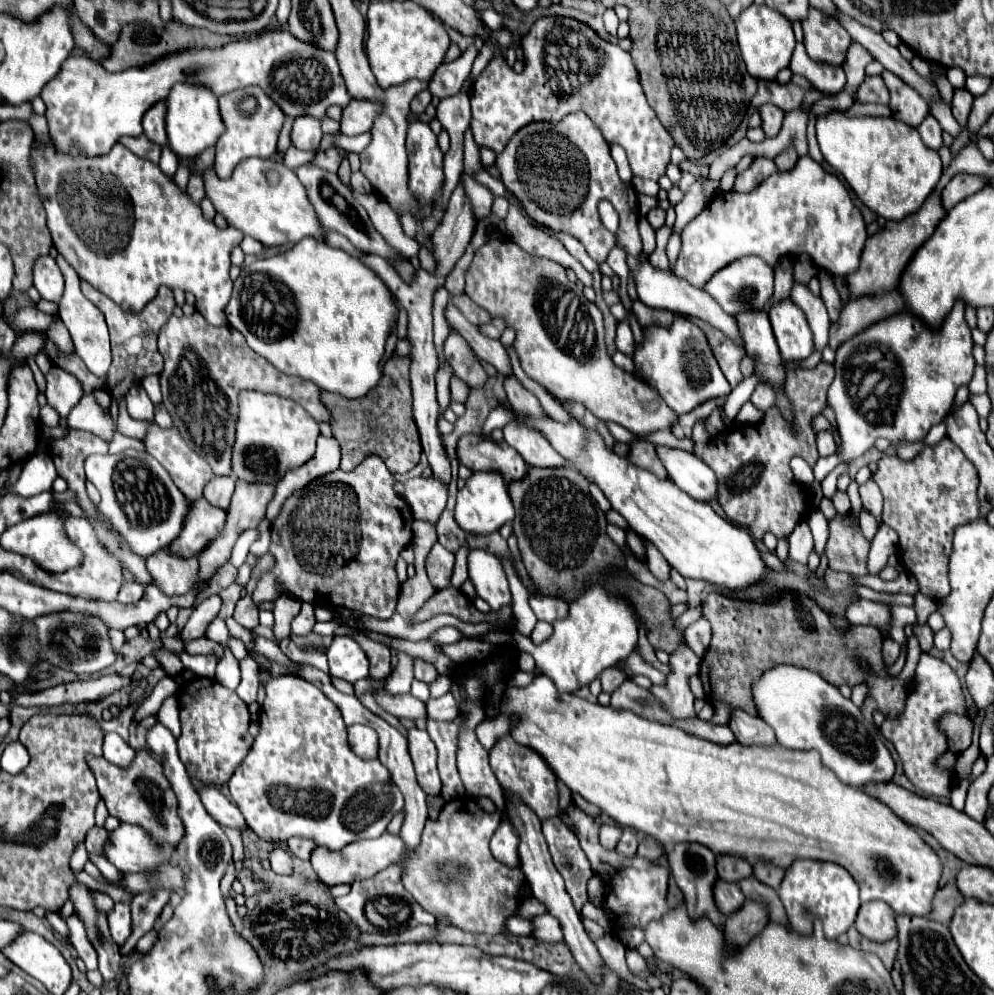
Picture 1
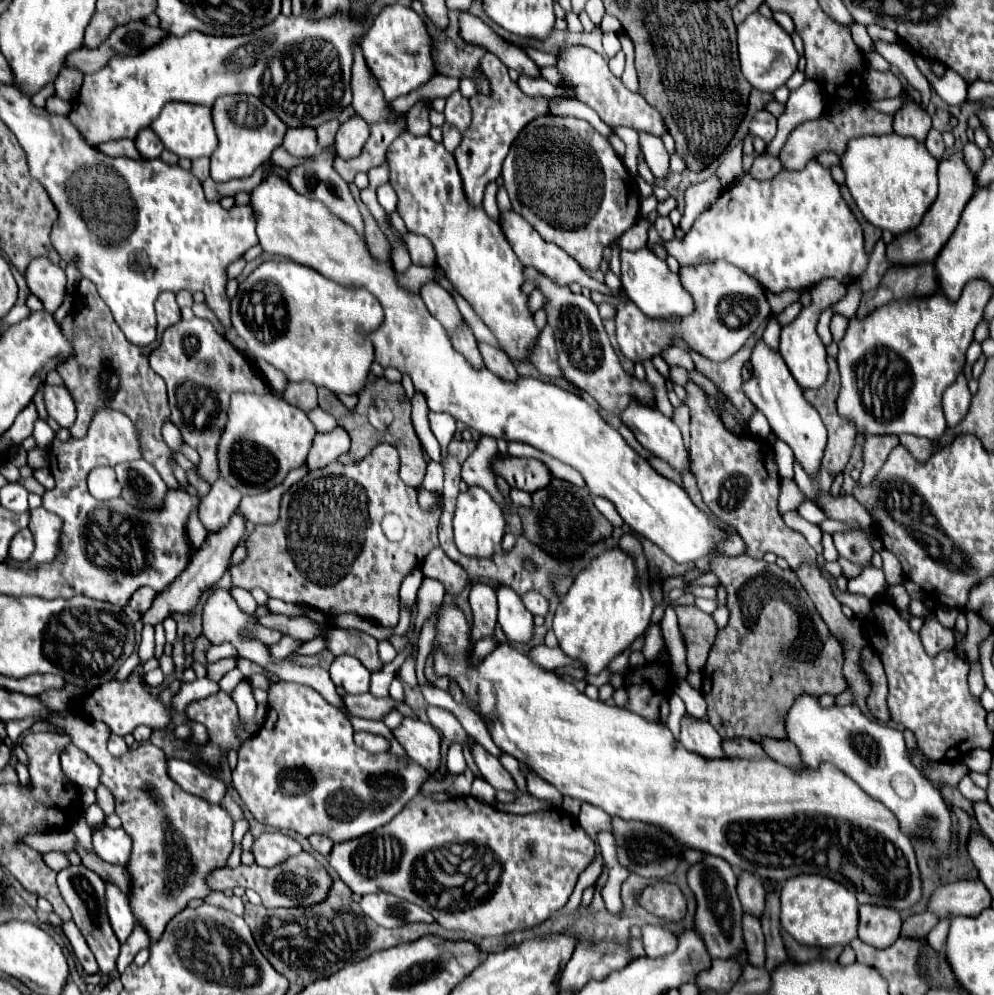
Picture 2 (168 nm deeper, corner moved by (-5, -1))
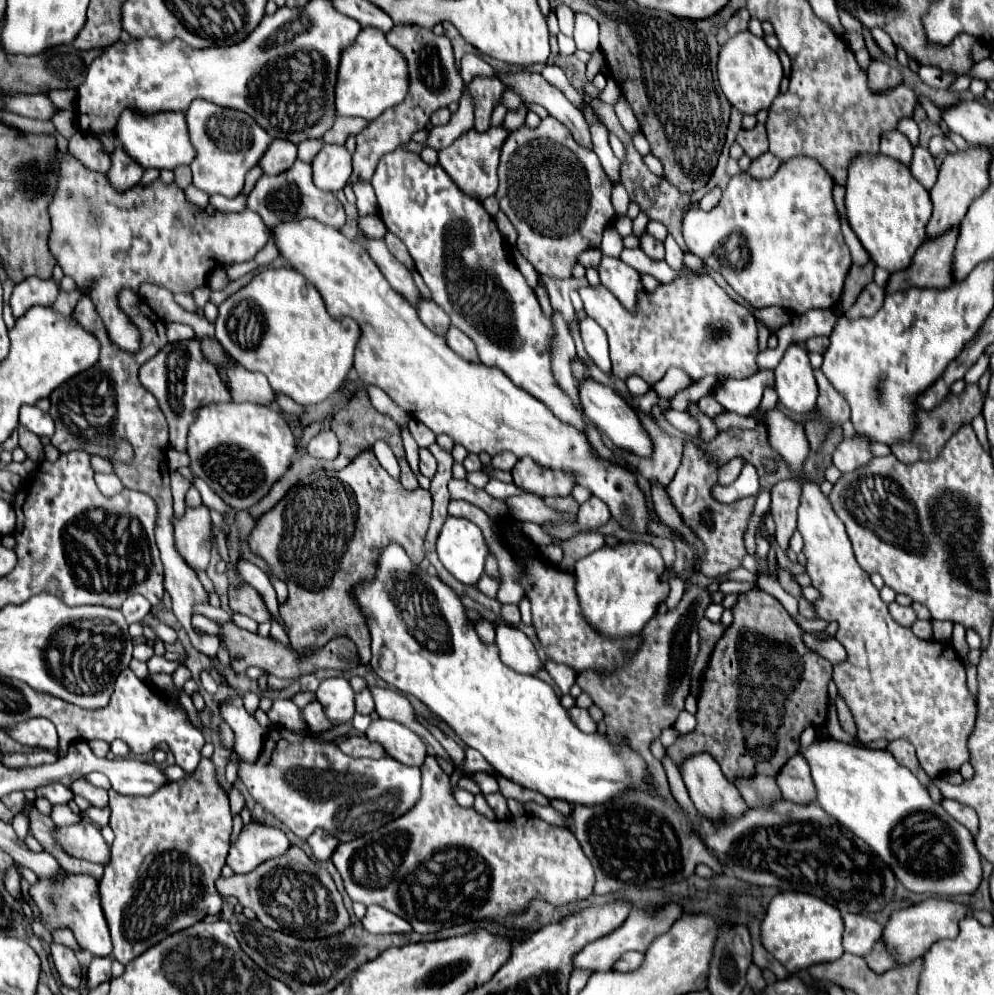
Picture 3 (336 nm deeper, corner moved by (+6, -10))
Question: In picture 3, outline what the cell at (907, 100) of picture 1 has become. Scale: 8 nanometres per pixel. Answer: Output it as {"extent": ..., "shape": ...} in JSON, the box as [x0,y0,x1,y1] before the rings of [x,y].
{"extent":[881,129,913,165],"shape":[[[897,129],[893,131],[885,131],[881,135],[881,153],[893,157],[893,159],[899,159],[901,163],[909,165],[911,161],[911,151],[913,151],[913,145],[909,143],[909,139],[905,135],[901,135]]]}

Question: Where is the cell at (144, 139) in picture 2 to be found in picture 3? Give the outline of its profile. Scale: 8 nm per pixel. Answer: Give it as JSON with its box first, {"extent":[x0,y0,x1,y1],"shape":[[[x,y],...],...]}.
{"extent":[107,145,143,191],"shape":[[[121,145],[115,147],[115,151],[111,155],[111,161],[113,161],[113,165],[107,171],[107,175],[109,175],[109,181],[119,191],[125,191],[125,187],[133,187],[133,185],[137,185],[141,181],[143,167],[137,165]]]}

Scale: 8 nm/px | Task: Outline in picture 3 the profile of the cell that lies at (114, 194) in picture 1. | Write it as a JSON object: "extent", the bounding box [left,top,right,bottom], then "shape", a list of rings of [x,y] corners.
{"extent":[49,149,269,353],"shape":[[[55,149],[53,157],[59,169],[59,179],[53,199],[49,203],[49,215],[53,225],[49,235],[49,251],[57,259],[57,265],[63,269],[63,273],[73,277],[77,287],[85,289],[85,293],[91,297],[99,317],[107,327],[109,339],[127,353],[141,351],[141,331],[129,319],[129,315],[119,307],[117,295],[121,289],[139,291],[141,283],[153,283],[165,287],[171,293],[191,293],[193,289],[203,287],[207,283],[207,277],[217,267],[217,262],[228,265],[251,260],[269,241],[269,229],[255,211],[249,209],[241,213],[217,211],[215,215],[209,215],[203,207],[191,203],[185,197],[185,191],[177,183],[167,185],[161,179],[153,181],[151,185],[139,183],[127,191],[117,191],[109,183],[105,173],[87,169],[69,151],[61,153],[59,149]]]}

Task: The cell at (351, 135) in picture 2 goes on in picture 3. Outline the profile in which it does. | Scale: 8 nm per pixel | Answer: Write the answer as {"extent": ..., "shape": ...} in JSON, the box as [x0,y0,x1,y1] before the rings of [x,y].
{"extent":[313,143,351,191],"shape":[[[325,143],[313,159],[313,181],[323,191],[343,189],[351,175],[351,153],[345,145]]]}

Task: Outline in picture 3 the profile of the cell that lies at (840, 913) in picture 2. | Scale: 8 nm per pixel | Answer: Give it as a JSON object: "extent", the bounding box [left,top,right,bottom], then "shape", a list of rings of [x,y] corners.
{"extent":[761,891,843,973],"shape":[[[793,891],[777,893],[771,899],[767,915],[761,923],[761,941],[765,949],[773,953],[773,957],[779,959],[789,973],[807,969],[813,963],[839,959],[843,955],[841,937],[843,937],[841,913],[823,899],[805,893],[793,893]]]}

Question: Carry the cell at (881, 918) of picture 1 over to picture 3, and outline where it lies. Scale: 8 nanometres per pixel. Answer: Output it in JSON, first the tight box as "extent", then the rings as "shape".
{"extent":[843,913,883,957],"shape":[[[845,913],[843,921],[845,921],[845,933],[843,933],[845,951],[861,957],[869,955],[869,951],[873,951],[875,943],[881,939],[883,927],[869,917],[853,913]]]}

